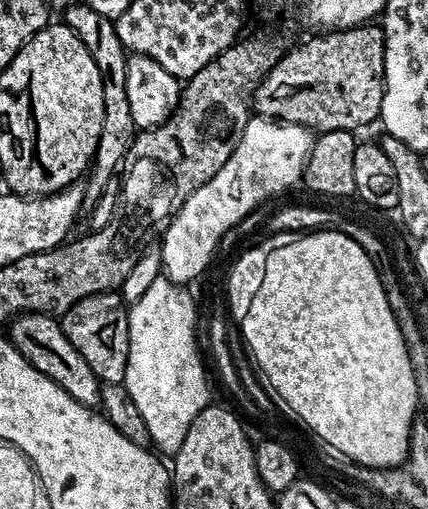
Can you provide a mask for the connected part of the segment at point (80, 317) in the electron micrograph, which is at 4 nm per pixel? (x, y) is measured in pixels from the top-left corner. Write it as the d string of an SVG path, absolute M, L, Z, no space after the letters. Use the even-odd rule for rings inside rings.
M108 292L87 296L61 315L61 325L69 344L73 344L73 348L85 356L85 361L89 368L93 368L100 383L122 382L125 376L125 368L129 364L128 309L122 293Z

